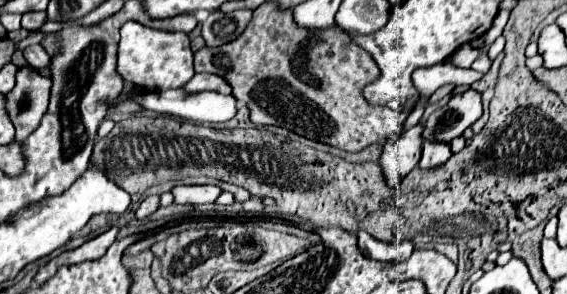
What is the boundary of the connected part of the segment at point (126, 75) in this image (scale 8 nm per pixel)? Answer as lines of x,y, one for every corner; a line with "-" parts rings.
127,22
121,28
119,52
117,52
117,74
141,90
169,90
181,88
191,80
193,72
193,52
189,48
189,38
183,32
159,32
145,28
139,22

